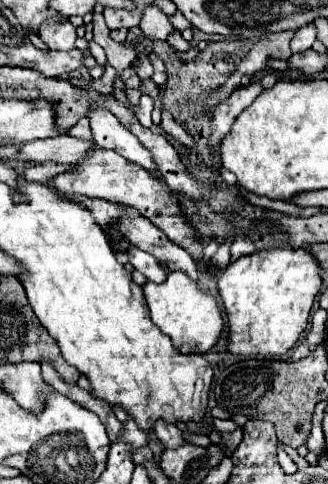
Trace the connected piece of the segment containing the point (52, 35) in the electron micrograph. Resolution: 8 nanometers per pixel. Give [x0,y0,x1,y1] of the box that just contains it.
[39,20,77,52]

